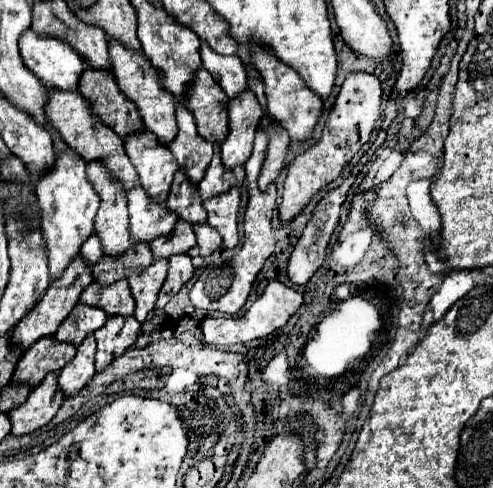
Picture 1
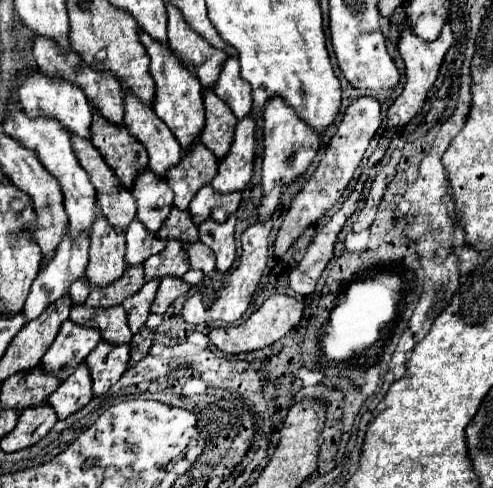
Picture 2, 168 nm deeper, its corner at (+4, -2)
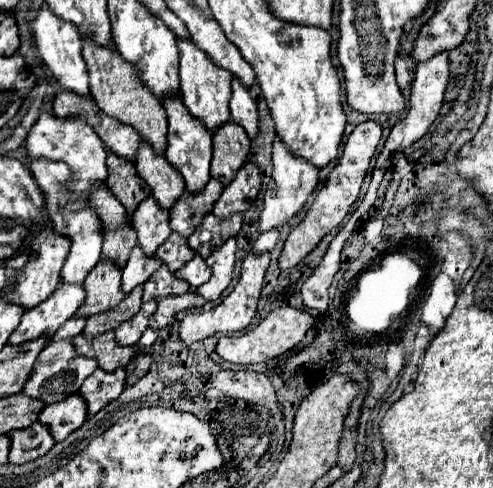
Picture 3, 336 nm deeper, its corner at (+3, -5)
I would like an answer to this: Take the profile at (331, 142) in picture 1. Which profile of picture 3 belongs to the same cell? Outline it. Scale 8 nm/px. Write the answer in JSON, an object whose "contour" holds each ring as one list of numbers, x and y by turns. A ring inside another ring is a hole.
{"contour":[[373,120,363,122,363,124,359,124,353,130,353,134,349,136,349,140,345,144,345,150,343,150,343,156,341,156,339,164,331,170,329,180,317,192,317,198,315,198,311,210,307,212,305,220,297,228,291,230,285,246,283,246,281,258,279,258,279,268,281,270,297,266,309,252,315,250,315,246,321,242,321,238,325,234,329,234,333,228,337,228,343,222,343,218,349,214,351,206,359,198,359,190,361,190,363,178,365,178,365,174,369,170,369,162,371,162,377,146,379,146,379,140,381,140,381,126,377,122,373,122]]}

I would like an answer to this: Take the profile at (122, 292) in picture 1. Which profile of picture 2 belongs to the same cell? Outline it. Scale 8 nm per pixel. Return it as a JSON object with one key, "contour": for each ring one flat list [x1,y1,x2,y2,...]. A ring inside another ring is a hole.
{"contour":[[78,303,72,307,70,319,80,325,98,327,102,333,102,339,110,343,130,343,132,339,132,333,126,321,126,309,122,305,88,307,84,303]]}

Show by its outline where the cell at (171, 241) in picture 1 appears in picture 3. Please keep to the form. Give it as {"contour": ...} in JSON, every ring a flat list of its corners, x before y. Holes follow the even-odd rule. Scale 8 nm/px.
{"contour":[[161,268,157,270,143,286,143,302,147,300,161,300,161,298,167,298,167,296,181,296,189,292,189,284,177,280,169,268]]}

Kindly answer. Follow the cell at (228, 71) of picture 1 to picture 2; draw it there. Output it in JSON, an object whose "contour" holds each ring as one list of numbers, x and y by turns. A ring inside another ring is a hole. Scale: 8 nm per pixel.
{"contour":[[228,57,222,65,220,77,214,83,214,93,234,111,236,117,244,117,250,113,252,107,252,89,240,77,240,65,236,57]]}

